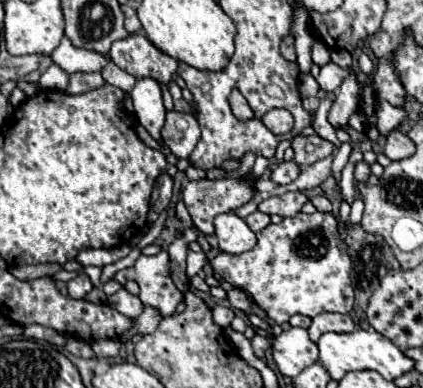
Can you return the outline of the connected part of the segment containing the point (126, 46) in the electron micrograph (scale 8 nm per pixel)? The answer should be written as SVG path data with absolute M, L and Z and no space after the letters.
M143 33L115 41L111 46L111 60L119 69L135 75L137 79L153 77L167 86L177 71L177 61L161 53Z

